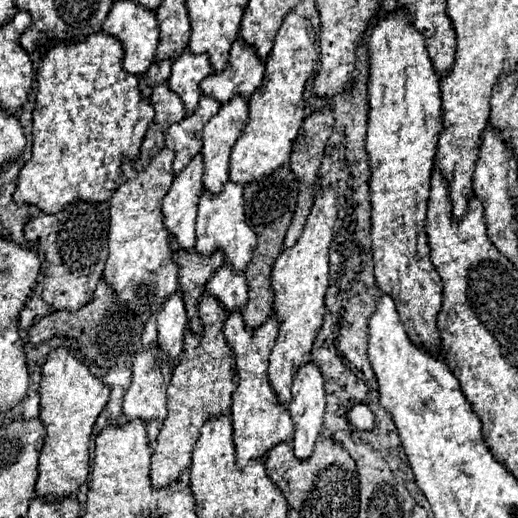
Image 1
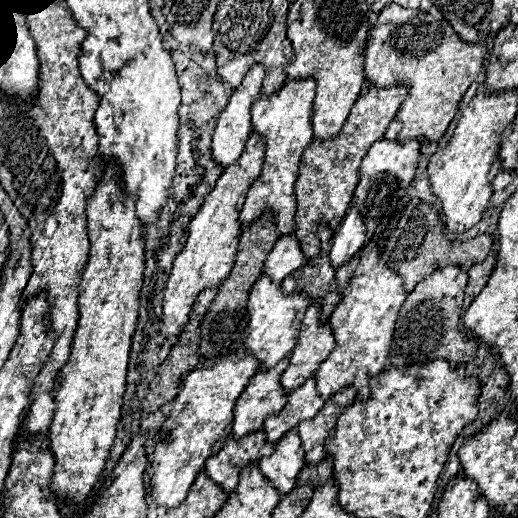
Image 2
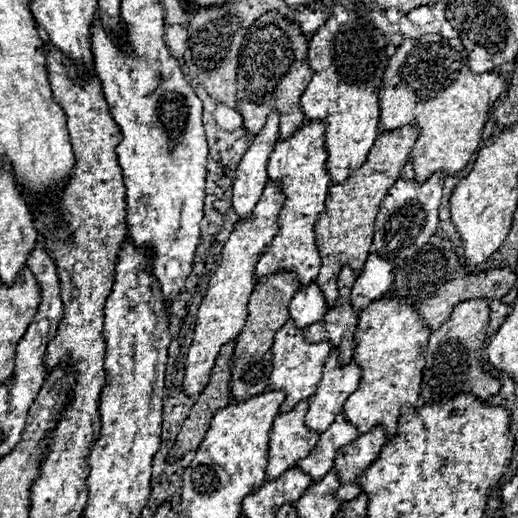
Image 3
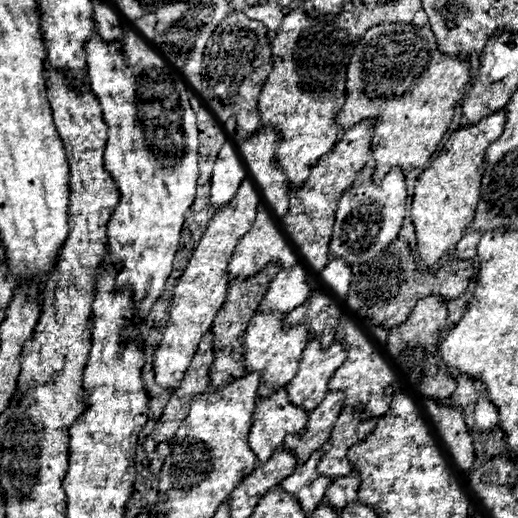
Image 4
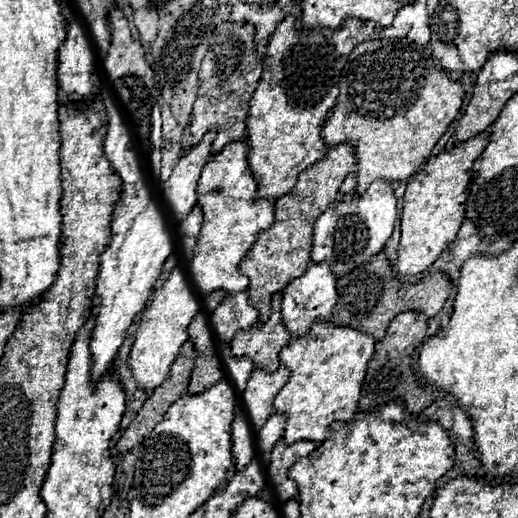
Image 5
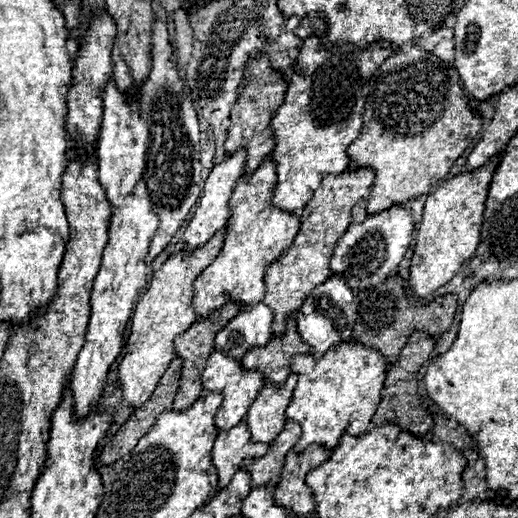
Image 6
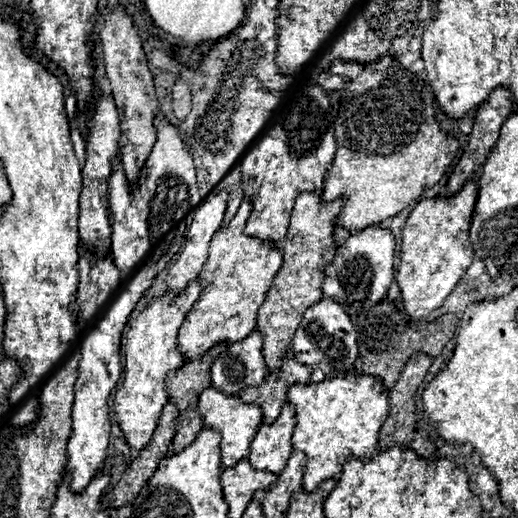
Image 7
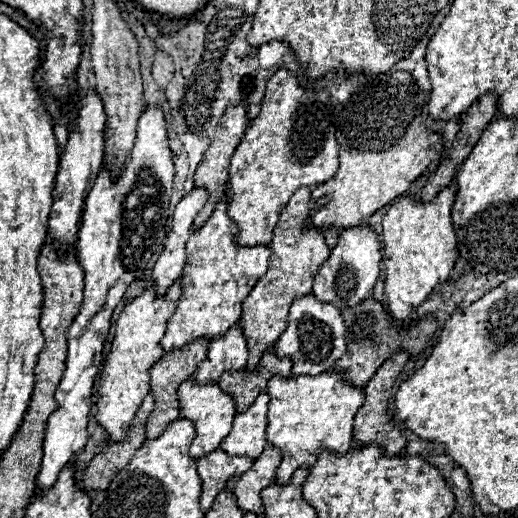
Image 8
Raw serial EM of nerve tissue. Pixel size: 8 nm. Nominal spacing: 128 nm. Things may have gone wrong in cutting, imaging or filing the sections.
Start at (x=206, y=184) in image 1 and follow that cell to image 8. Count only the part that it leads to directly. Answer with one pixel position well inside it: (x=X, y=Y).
(x=216, y=469)

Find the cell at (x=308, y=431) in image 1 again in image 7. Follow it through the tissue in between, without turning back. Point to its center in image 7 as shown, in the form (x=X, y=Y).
(x=208, y=220)

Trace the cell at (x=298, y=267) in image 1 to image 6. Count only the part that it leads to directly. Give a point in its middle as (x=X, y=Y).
(x=166, y=310)

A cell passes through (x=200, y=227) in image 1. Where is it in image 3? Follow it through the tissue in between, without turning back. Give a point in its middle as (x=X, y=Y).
(x=298, y=366)

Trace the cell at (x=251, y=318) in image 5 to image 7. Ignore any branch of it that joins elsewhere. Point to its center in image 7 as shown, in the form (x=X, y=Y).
(x=242, y=365)

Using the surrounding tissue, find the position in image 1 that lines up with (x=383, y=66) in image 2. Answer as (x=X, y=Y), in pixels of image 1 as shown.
(x=179, y=474)

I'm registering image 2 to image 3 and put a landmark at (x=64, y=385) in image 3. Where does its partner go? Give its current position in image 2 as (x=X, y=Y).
(x=29, y=346)

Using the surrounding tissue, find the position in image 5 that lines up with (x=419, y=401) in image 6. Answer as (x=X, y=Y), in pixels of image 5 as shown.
(x=400, y=396)

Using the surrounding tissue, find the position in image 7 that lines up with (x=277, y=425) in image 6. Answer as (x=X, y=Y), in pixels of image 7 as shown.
(x=289, y=444)

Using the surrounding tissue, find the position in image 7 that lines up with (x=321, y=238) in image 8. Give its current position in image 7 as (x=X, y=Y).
(x=324, y=253)

